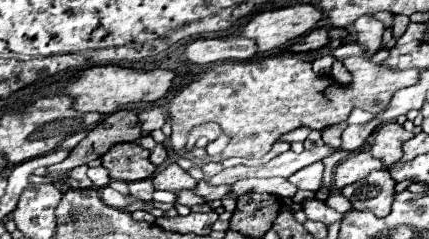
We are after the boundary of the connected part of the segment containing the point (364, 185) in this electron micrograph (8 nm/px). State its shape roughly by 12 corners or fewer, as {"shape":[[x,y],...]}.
{"shape":[[387,169],[341,189],[357,211],[385,217],[395,181]]}

